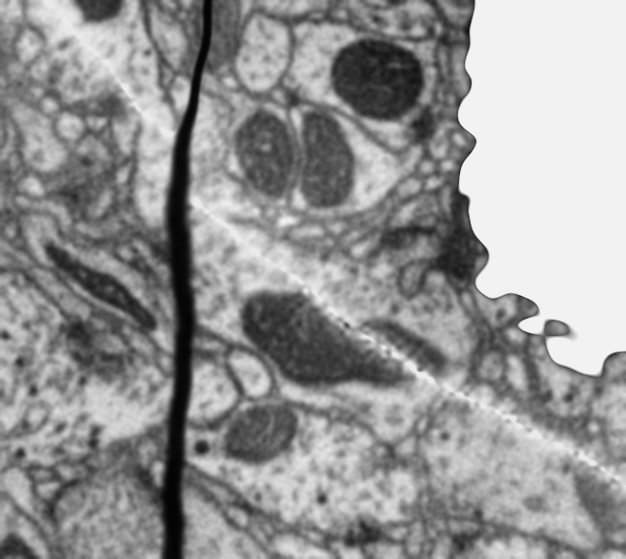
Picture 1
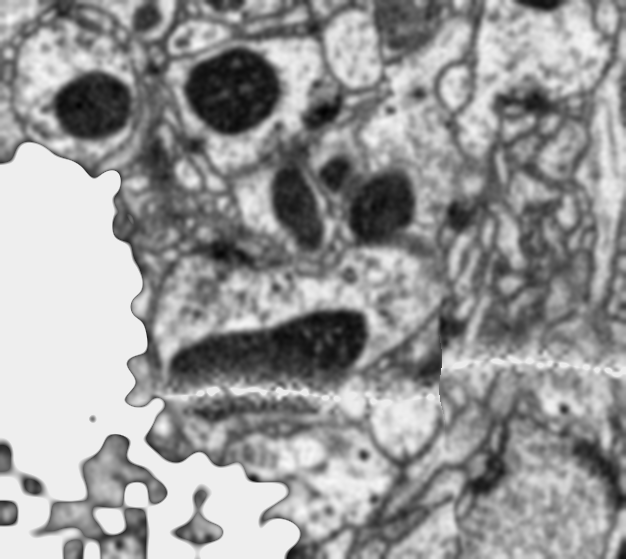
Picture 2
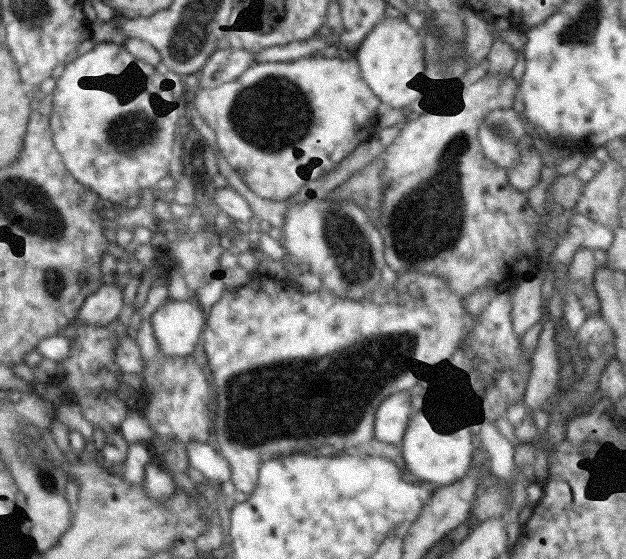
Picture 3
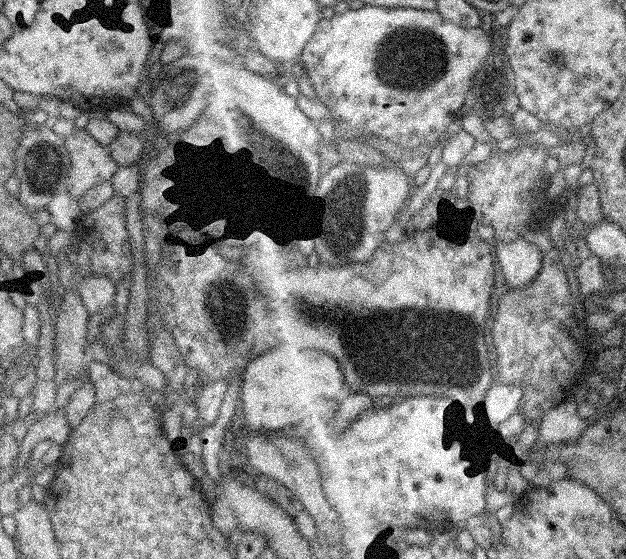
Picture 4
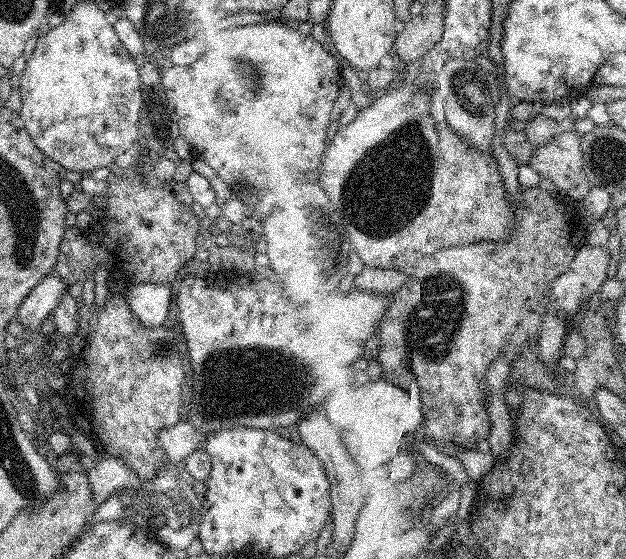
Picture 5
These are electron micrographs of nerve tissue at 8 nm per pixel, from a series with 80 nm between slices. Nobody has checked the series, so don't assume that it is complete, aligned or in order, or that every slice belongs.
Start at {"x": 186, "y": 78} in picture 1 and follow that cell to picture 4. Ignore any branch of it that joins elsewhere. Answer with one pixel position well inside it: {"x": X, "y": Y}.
{"x": 176, "y": 95}

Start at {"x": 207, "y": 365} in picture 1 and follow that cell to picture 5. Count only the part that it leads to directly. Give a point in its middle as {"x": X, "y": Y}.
{"x": 382, "y": 427}

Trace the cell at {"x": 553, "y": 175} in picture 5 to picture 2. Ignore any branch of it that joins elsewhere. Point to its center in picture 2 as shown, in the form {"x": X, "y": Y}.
{"x": 558, "y": 154}

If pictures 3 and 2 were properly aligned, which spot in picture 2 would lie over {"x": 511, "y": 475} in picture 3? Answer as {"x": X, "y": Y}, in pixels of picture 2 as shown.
{"x": 467, "y": 430}

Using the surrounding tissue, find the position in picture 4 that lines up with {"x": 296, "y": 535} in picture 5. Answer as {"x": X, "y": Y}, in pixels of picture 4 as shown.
{"x": 381, "y": 503}

